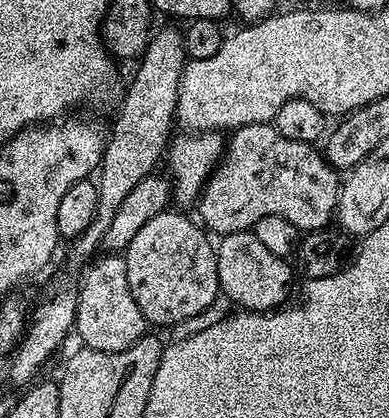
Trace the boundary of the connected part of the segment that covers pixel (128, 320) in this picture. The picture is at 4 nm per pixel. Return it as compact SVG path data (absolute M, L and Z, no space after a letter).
M110 252L95 257L85 267L78 284L78 307L74 317L74 330L82 337L81 345L96 352L124 352L135 346L147 333L146 318L132 300L132 288L128 288L128 268L121 253Z

